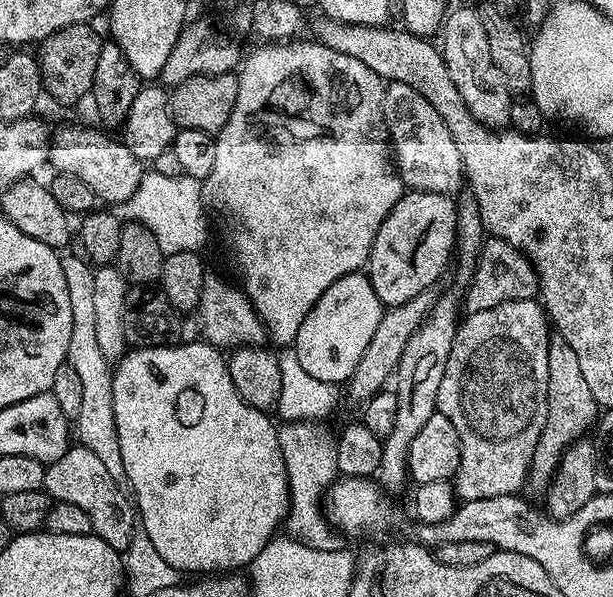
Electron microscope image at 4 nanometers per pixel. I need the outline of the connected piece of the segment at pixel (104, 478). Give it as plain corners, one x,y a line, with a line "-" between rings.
80,444
72,445
71,449
65,452
65,456
61,456
61,460
46,463
43,489
55,502
77,504
77,508
83,509
89,515
93,533
105,540
109,548
120,552
129,548
137,531
137,511
128,491
114,483
108,469
89,448

